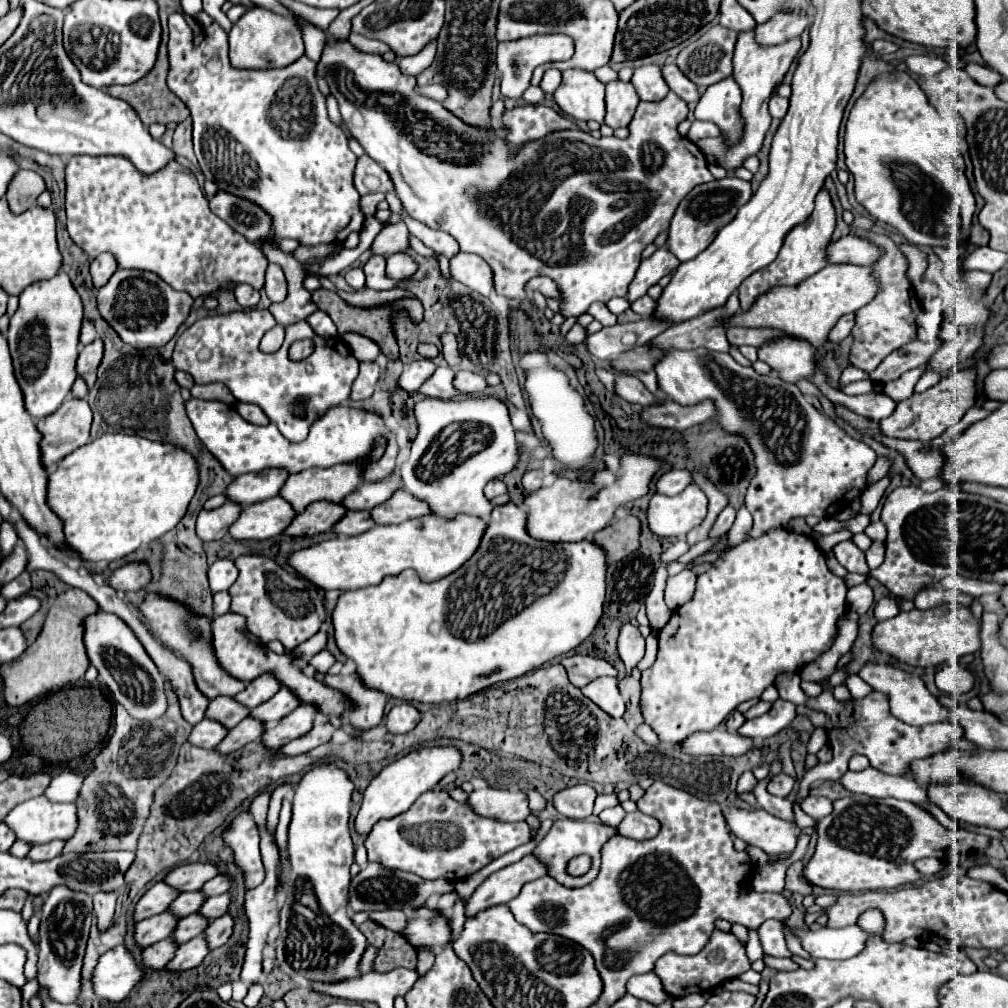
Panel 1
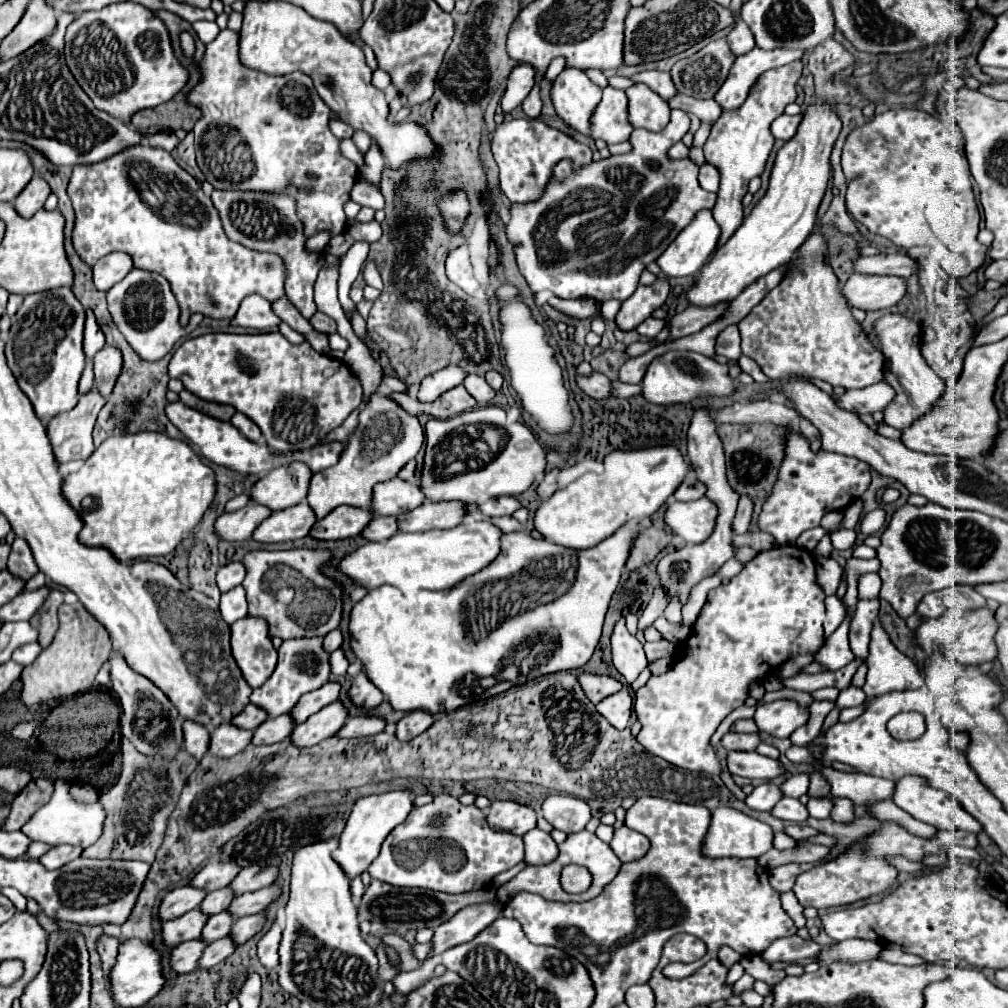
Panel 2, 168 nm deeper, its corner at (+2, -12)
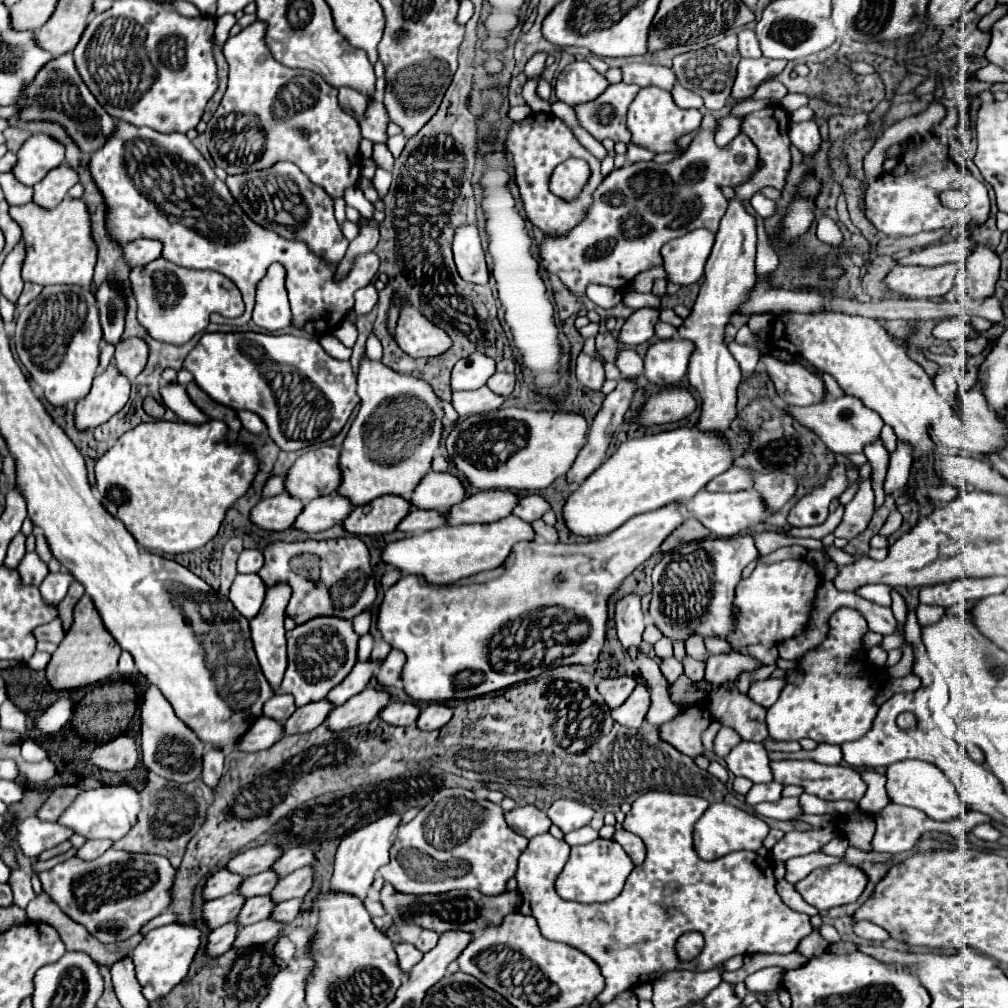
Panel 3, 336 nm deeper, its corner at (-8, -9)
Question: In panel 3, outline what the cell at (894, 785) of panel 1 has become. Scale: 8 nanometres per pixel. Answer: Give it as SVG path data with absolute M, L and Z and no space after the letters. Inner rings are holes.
M764 741L766 749L770 751L784 751L784 753L792 753L792 751L800 751L800 743L798 741L782 741L782 743L774 743L774 741Z

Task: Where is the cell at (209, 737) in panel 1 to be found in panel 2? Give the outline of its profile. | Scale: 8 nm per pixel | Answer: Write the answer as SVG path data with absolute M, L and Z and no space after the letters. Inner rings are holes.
M222 724L212 730L210 754L222 756L222 758L236 756L238 752L242 752L252 744L252 736L254 736L252 730L242 730L234 724Z

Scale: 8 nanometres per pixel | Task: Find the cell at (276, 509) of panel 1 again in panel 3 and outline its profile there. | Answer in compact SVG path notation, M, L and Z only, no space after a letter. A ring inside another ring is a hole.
M340 495L316 497L308 505L304 505L302 513L296 517L292 527L304 533L318 533L340 523L348 513L350 501L346 497Z

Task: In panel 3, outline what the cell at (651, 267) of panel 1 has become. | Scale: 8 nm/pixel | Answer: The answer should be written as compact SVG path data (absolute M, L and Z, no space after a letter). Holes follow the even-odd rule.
M638 309L622 325L618 339L624 345L640 345L654 337L654 325L658 321L660 309Z

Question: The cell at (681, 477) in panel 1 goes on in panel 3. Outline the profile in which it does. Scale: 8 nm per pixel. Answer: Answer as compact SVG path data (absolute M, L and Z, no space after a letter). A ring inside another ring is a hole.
M730 467L728 471L714 477L704 489L706 491L742 491L752 487L752 473L740 467Z

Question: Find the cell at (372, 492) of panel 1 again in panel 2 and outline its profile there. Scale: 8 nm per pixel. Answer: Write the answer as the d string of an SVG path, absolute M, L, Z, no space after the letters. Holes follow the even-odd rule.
M394 478L374 486L374 516L398 516L410 512L426 502L426 496L418 484L402 478Z

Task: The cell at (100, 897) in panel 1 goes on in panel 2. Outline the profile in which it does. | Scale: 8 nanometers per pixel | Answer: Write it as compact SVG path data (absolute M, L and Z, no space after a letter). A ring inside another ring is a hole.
M102 936L98 940L98 952L100 952L100 958L102 958L102 970L104 970L104 978L108 982L110 978L110 972L116 964L116 956L118 956L118 938L114 936Z

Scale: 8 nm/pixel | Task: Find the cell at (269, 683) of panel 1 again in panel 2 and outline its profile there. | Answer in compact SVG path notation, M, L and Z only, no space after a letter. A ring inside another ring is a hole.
M322 636L312 638L292 638L284 640L278 648L278 666L274 674L262 684L262 688L256 688L250 696L250 702L258 704L260 708L266 708L270 716L280 716L290 712L302 694L322 688L330 680L330 654L322 646Z

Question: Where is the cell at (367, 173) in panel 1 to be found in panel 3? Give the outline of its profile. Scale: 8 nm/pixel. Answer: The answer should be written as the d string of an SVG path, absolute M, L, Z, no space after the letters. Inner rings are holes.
M380 101L368 103L368 111L366 111L364 119L360 119L360 127L362 127L362 137L372 139L374 143L386 143L388 141L388 133L386 133L388 113Z

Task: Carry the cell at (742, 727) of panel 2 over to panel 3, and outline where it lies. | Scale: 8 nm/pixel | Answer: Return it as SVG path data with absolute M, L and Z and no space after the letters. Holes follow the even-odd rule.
M722 685L708 697L708 709L722 725L732 727L746 741L764 741L768 737L766 709L742 695L736 685Z

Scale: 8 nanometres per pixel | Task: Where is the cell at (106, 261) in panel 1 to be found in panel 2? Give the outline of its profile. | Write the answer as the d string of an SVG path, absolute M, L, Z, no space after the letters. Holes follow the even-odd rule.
M110 252L94 264L94 284L98 290L108 290L116 282L120 282L130 270L134 262L126 252Z

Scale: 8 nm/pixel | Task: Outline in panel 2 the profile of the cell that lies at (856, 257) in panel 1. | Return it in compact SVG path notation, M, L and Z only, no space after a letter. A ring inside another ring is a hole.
M878 254L860 256L856 260L856 272L862 274L892 274L900 278L910 278L918 272L918 264L908 254Z

